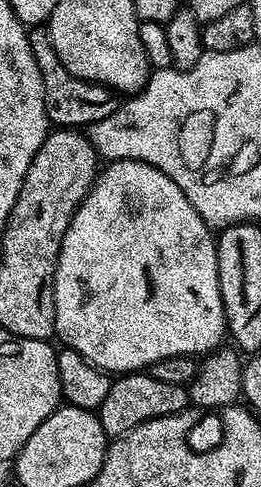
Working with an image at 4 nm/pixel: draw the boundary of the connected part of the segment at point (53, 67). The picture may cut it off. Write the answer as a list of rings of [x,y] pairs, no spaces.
[[[34,27],[29,32],[29,41],[31,54],[35,54],[35,66],[39,66],[39,74],[43,74],[43,94],[50,125],[80,129],[107,118],[107,114],[117,109],[118,97],[110,89],[104,88],[102,84],[87,82],[83,78],[75,78],[75,74],[65,69],[63,62],[59,62],[59,54],[55,54],[55,46],[51,46],[51,38],[44,27]]]

